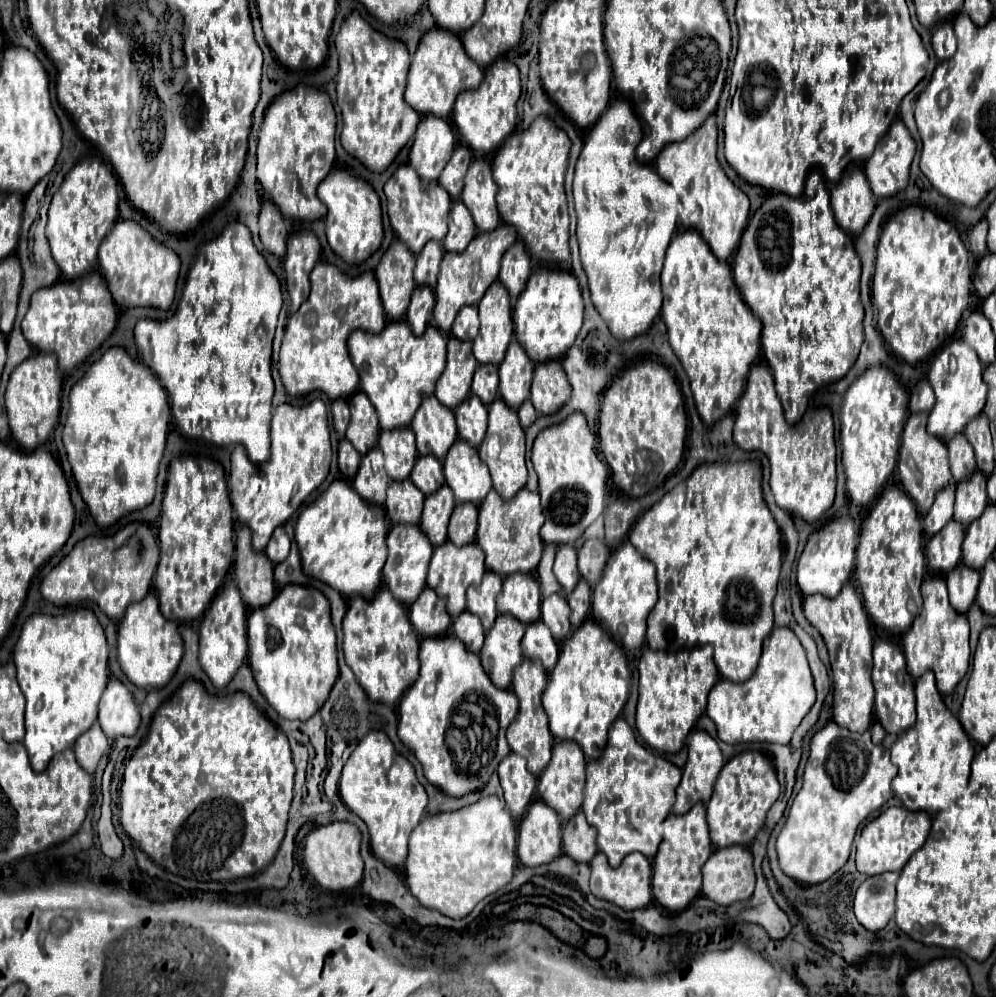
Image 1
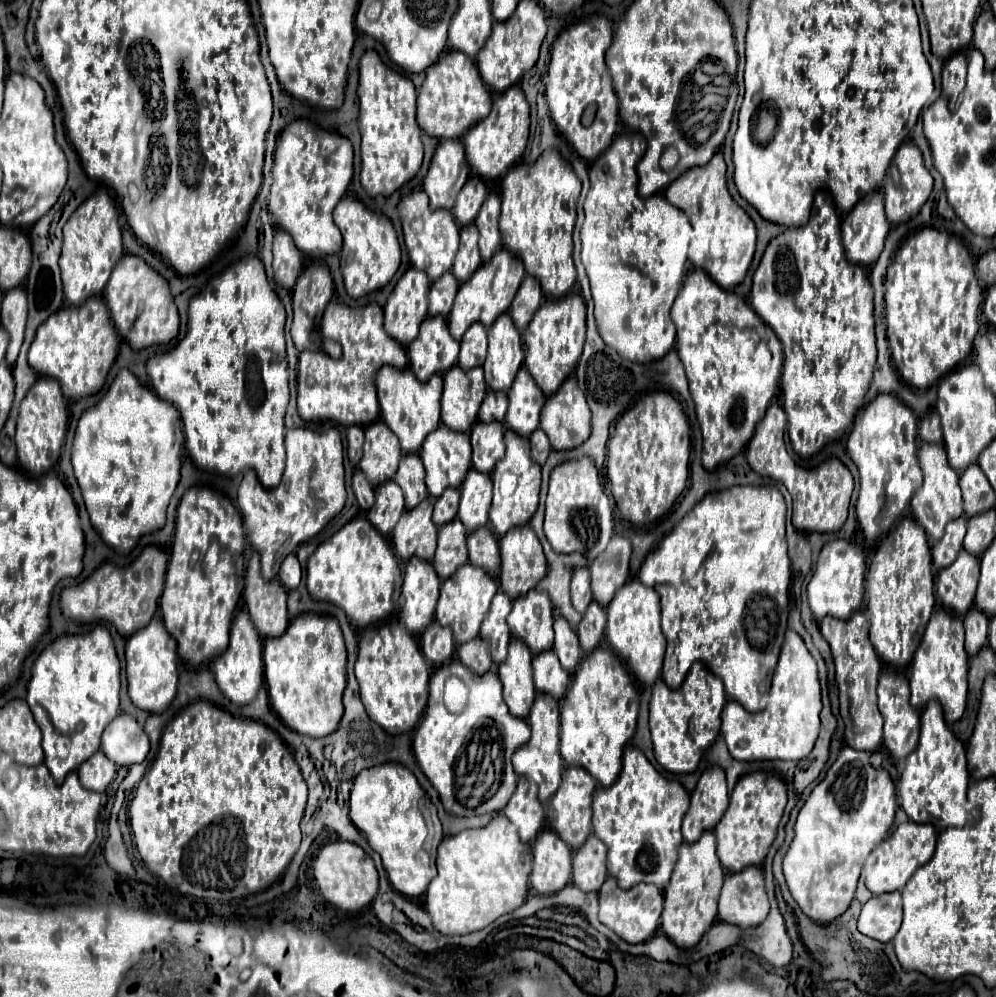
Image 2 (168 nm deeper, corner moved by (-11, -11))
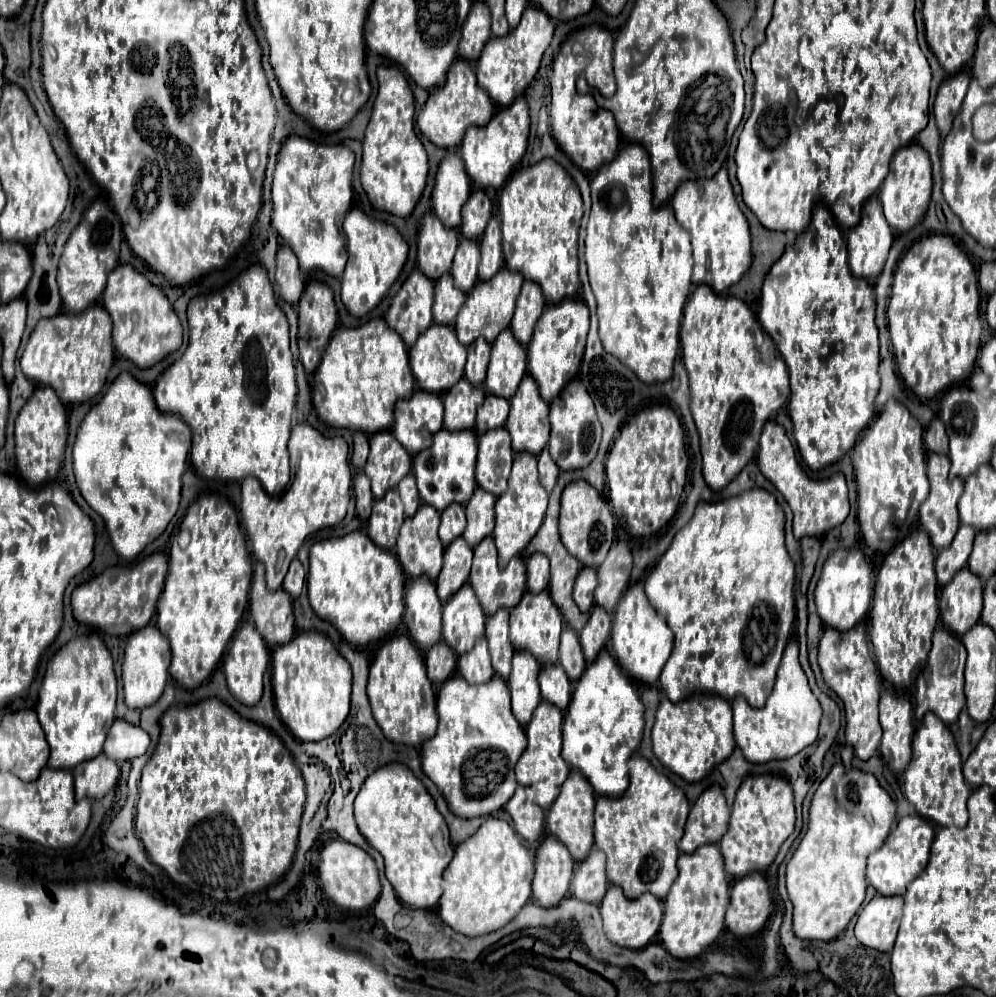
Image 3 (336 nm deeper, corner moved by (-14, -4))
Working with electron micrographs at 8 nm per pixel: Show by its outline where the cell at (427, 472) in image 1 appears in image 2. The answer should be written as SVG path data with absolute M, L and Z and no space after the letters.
M448 488L448 492L444 492L444 496L440 496L440 500L434 502L432 520L434 520L434 524L438 528L444 526L444 524L448 524L450 520L456 520L458 498L460 498L460 492L454 490L454 488Z

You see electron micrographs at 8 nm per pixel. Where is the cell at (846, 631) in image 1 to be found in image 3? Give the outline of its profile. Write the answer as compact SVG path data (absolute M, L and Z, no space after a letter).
M857 623L849 631L825 627L825 633L819 643L819 667L825 677L825 683L841 697L845 705L847 743L855 747L855 755L859 759L869 759L879 749L883 729L879 725L879 671L871 653L865 623Z

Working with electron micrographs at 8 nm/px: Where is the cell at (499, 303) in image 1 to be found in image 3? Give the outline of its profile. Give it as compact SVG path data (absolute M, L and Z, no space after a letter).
M507 327L493 343L489 371L485 379L485 389L511 399L523 375L527 373L527 357L525 349L511 337L511 329Z

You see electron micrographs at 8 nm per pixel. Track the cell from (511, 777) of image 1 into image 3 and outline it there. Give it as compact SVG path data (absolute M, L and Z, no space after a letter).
M519 785L515 795L505 805L505 809L511 815L517 833L527 843L539 841L545 829L545 813L543 809L539 809L539 805L535 805L535 793L531 793L531 789Z

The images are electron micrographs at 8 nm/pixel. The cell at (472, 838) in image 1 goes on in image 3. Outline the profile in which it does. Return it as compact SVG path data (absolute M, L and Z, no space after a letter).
M487 819L467 841L455 847L453 861L443 873L439 917L465 937L479 937L501 929L531 901L533 857L519 841L515 827L503 819Z

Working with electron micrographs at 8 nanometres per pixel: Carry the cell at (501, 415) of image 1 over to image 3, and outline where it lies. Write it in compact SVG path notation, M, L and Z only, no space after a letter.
M515 453L513 469L511 469L511 475L507 481L507 489L495 501L497 517L495 517L493 537L497 543L501 565L505 565L513 555L523 553L523 549L527 547L531 537L537 533L537 529L545 517L547 499L549 499L547 489L543 489L543 485L539 485L535 457L531 457L531 453Z

